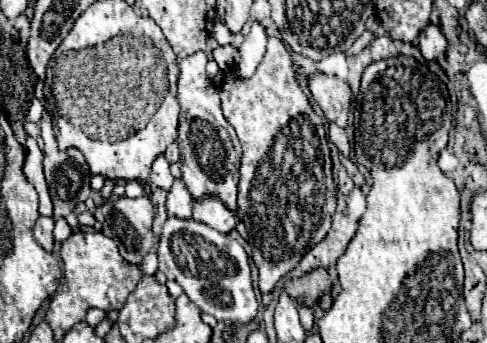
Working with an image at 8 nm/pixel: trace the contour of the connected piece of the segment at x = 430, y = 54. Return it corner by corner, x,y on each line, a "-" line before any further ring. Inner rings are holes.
427,25
421,33
419,33
419,49
421,49
421,55
427,59
427,61
433,61
437,59
439,55
445,53
447,49
447,39
445,35
441,33
441,29
437,25

